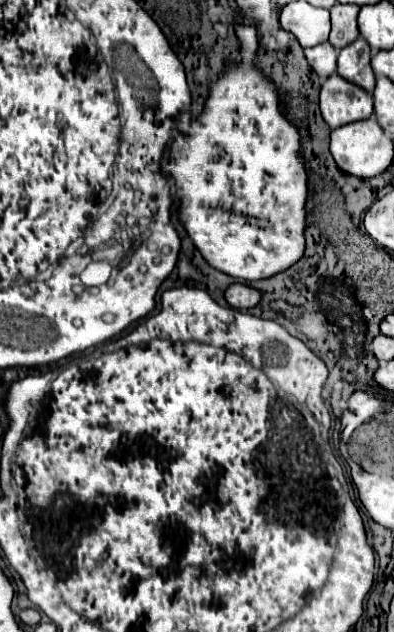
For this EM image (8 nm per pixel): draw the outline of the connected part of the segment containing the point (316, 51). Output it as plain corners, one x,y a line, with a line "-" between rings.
321,43
321,45
315,45
311,49
305,49
305,57
307,57
309,65
313,67
313,71
321,79
327,79
329,75
335,73
337,51
333,47
329,47
329,43

